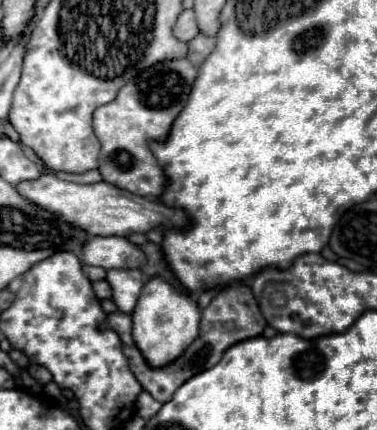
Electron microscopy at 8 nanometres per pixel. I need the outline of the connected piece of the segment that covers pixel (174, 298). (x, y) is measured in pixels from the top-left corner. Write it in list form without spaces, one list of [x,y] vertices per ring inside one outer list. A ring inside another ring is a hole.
[[[155,276],[143,286],[131,318],[133,318],[133,340],[137,348],[143,352],[151,366],[165,366],[179,358],[185,352],[185,348],[197,338],[201,310],[187,292],[177,290],[163,278]]]

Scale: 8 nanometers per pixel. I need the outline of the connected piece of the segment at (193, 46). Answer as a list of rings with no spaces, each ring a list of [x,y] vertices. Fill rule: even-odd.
[[[199,34],[189,42],[189,60],[193,66],[201,66],[203,60],[207,58],[207,54],[211,54],[211,50],[215,48],[215,38]]]

